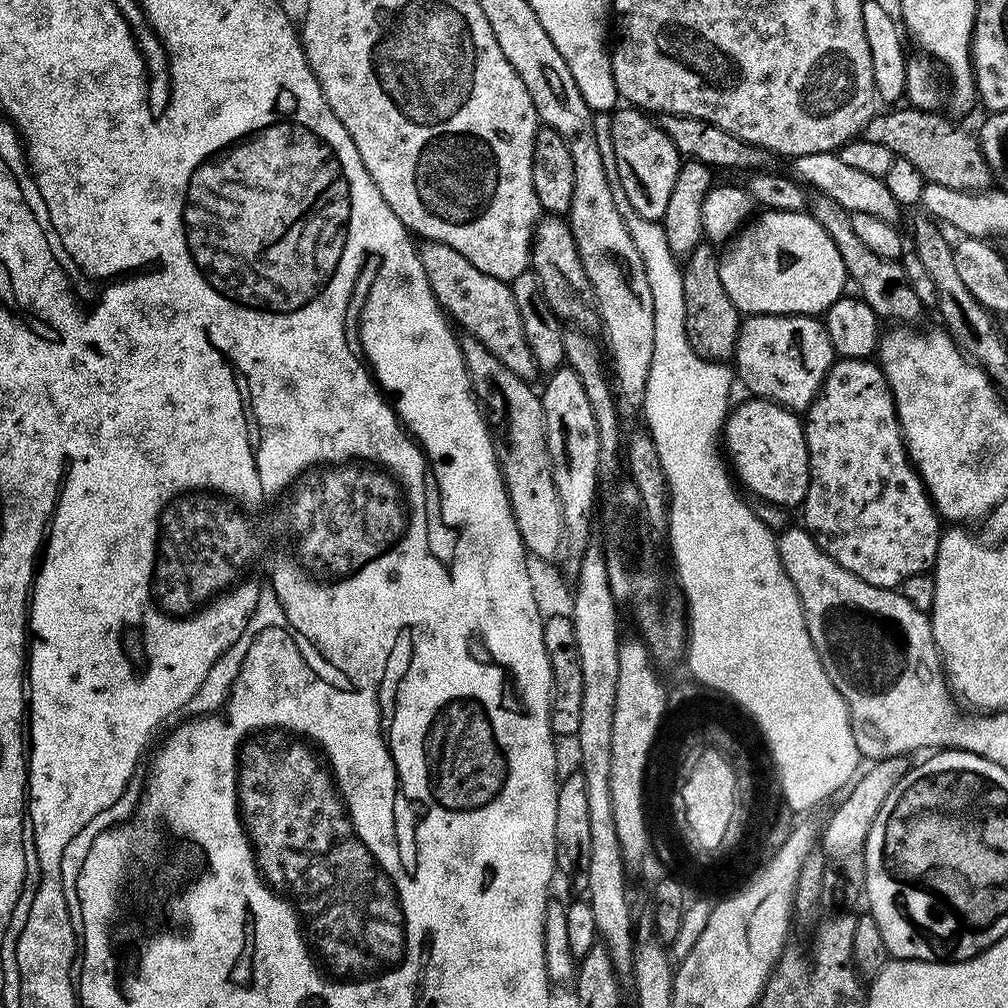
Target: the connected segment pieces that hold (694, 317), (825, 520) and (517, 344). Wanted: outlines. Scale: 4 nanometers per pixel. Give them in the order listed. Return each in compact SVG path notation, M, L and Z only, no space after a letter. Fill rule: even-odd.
M702 242L683 261L682 290L686 298L686 338L704 360L728 362L736 355L742 314L730 302L730 294L722 287L720 256L711 243Z
M837 359L815 402L807 408L803 425L808 447L808 493L802 505L802 524L819 548L838 566L879 588L896 590L911 576L928 572L936 562L942 521L916 465L908 458L896 416L896 400L879 363L871 359Z
M424 240L419 250L426 282L430 282L430 290L445 313L457 325L460 323L467 335L482 342L506 370L514 370L523 380L535 381L538 369L534 354L530 354L530 342L526 342L526 330L522 330L522 314L518 314L518 306L514 303L511 283L482 274L474 262L466 262L458 250L437 240Z

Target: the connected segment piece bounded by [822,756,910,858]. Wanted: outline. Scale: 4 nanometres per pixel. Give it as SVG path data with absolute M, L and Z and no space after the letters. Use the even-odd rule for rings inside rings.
M895 756L869 763L867 767L859 773L858 779L847 789L848 797L837 806L836 813L833 814L828 825L822 828L822 847L829 857L839 858L863 849L870 826L874 818L878 818L878 810L882 810L882 802L890 798L890 790L898 786L900 779L908 773L910 764L905 757Z

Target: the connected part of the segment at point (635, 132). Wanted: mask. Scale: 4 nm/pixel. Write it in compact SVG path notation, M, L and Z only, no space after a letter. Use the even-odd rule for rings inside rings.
M620 106L610 117L612 117L610 160L614 165L615 179L622 186L622 190L626 190L630 206L634 206L634 210L638 210L642 218L663 221L666 205L670 202L670 194L674 194L674 182L680 173L682 163L680 151L660 129L659 123L641 109Z

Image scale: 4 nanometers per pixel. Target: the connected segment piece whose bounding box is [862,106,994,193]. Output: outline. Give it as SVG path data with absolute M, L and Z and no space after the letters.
M896 106L885 116L873 115L865 126L862 139L886 146L893 157L910 162L927 183L938 183L952 190L978 193L991 189L994 184L992 168L980 149L979 139L964 128L955 128L940 117L936 110L923 110L911 106Z

